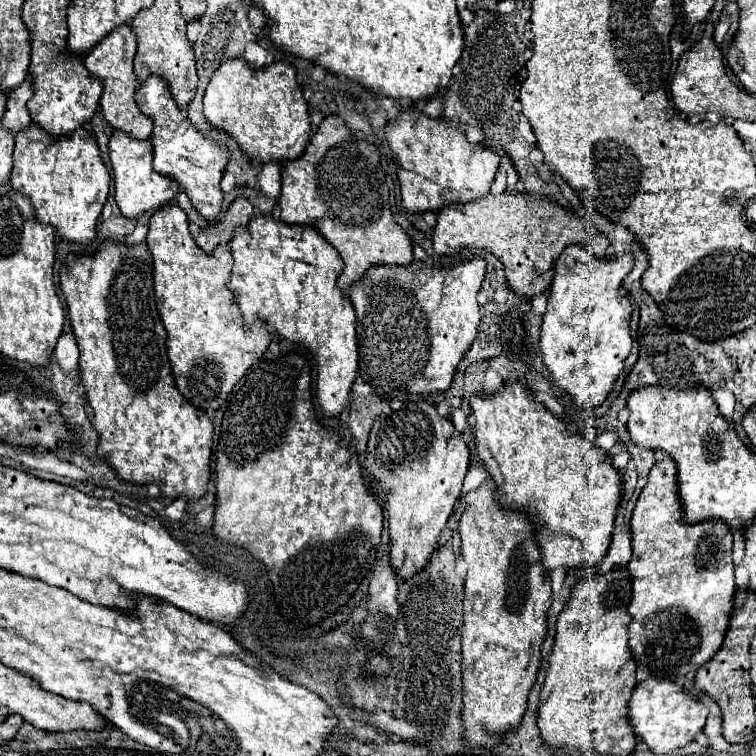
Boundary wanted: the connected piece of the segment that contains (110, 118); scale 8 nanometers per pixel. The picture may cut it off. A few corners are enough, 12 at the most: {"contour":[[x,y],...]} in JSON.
{"contour":[[130,25],[106,35],[84,59],[104,93],[102,115],[114,131],[152,137],[134,101]]}

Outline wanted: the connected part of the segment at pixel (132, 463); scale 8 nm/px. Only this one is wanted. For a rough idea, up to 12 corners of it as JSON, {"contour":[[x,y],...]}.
{"contour":[[146,243],[60,289],[98,457],[204,497],[212,421],[180,395]]}

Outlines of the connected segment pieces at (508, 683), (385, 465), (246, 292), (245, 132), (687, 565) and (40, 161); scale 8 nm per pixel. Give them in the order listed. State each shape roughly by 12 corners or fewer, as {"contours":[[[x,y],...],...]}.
{"contours":[[[488,477],[460,517],[462,741],[518,729],[550,579]],[[434,403],[378,415],[364,475],[388,513],[390,561],[428,565],[470,451]],[[252,217],[228,289],[316,361],[326,417],[358,377],[342,259],[316,229]],[[224,61],[204,117],[258,163],[310,141],[296,69]],[[676,465],[630,531],[630,649],[654,677],[718,653],[732,531],[684,525]],[[16,135],[12,189],[90,245],[110,175],[94,135]]]}

